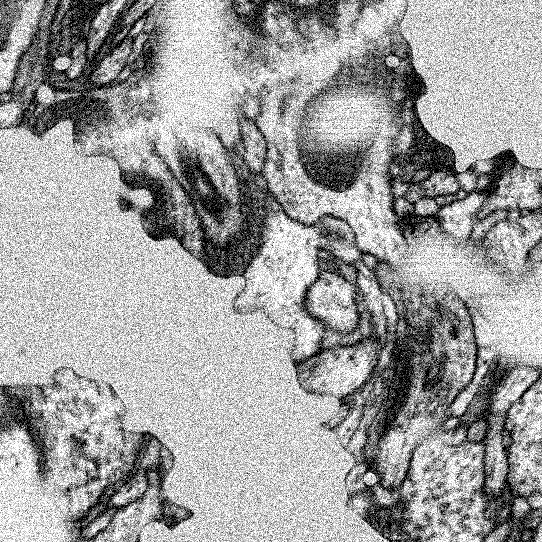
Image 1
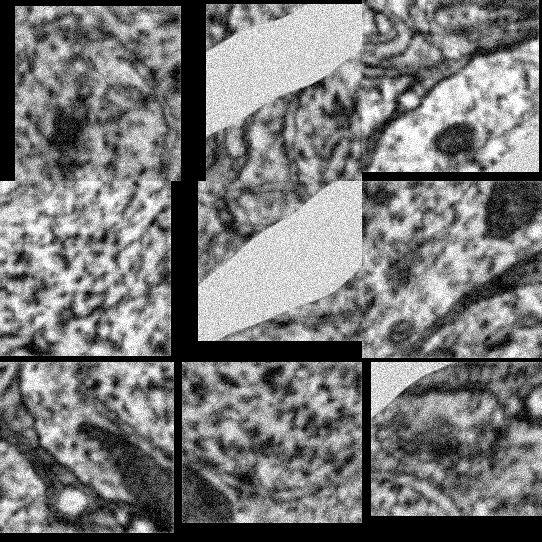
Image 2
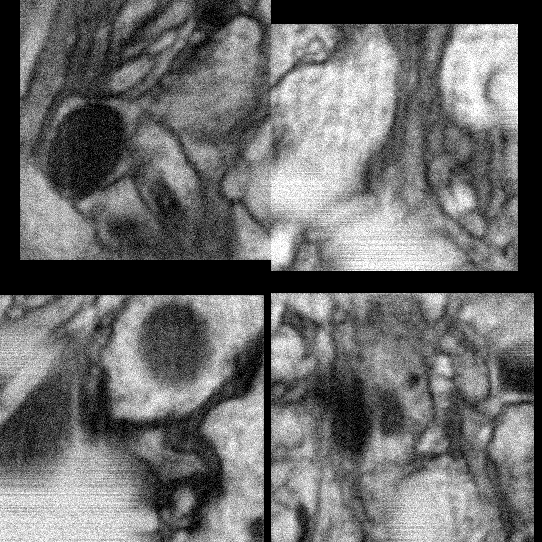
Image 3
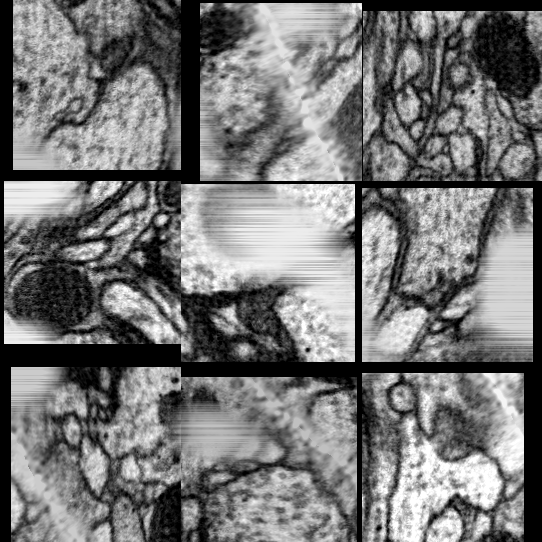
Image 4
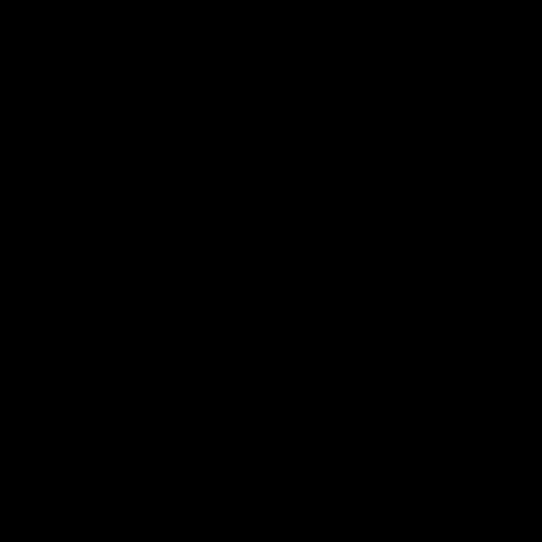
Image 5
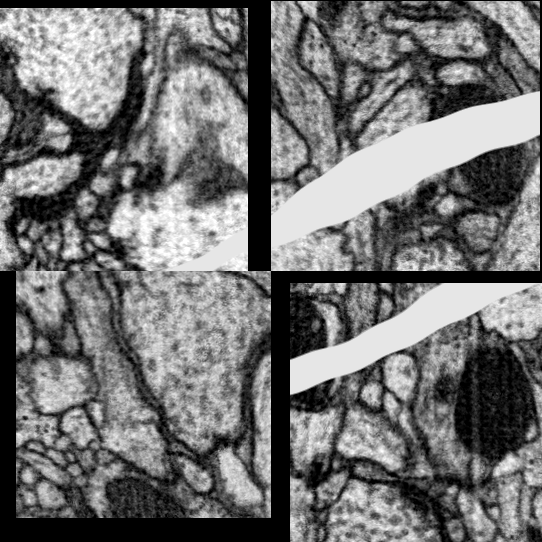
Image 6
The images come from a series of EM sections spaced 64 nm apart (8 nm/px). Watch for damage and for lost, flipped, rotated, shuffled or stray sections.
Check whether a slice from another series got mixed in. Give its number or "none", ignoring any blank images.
2

